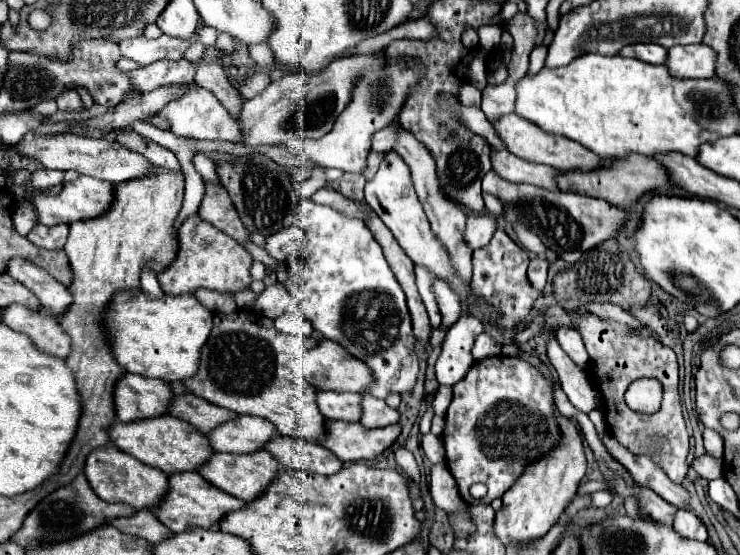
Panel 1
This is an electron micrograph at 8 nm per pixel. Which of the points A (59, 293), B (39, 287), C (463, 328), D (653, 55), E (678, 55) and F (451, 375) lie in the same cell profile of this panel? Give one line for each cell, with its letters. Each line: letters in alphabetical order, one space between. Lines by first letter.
A B
C F
D
E

